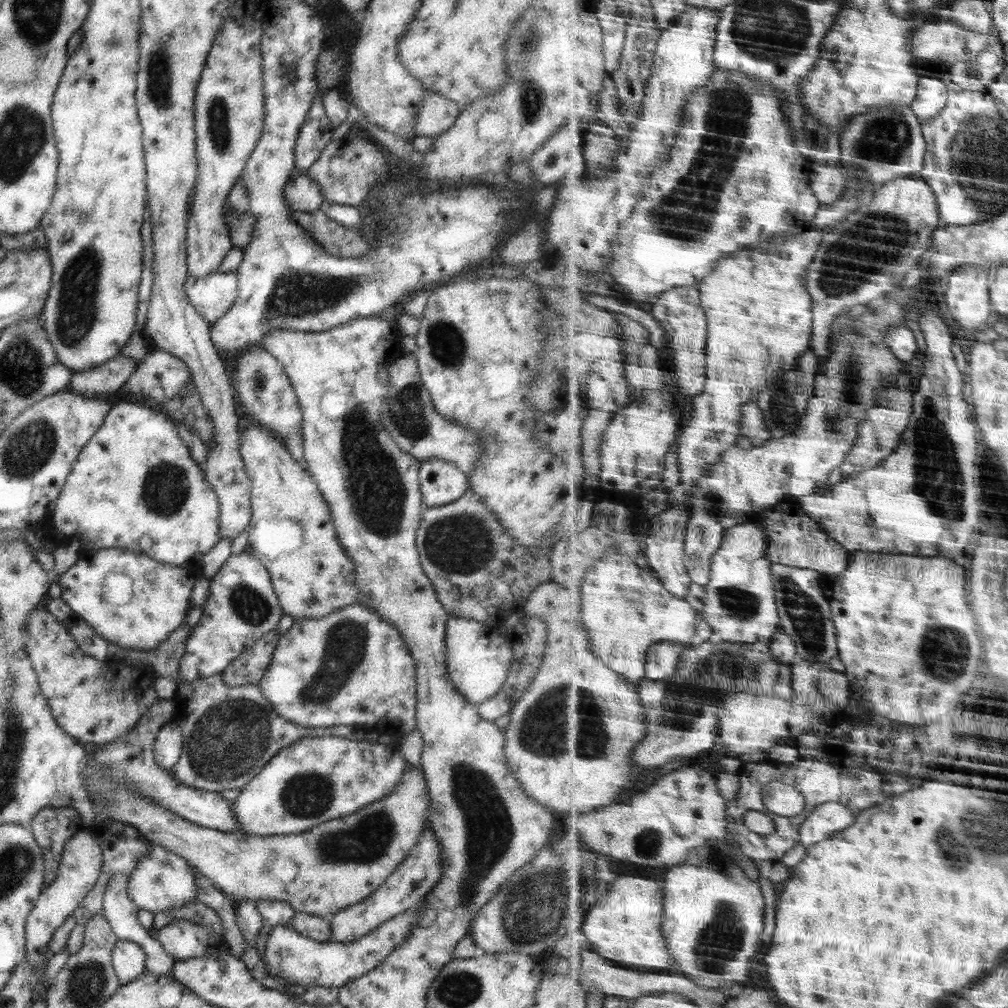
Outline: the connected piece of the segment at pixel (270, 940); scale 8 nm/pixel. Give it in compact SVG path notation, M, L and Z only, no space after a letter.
M420 903L418 907L405 910L402 914L383 922L372 932L350 943L339 943L334 940L317 941L302 936L301 933L286 925L276 925L268 934L262 959L268 974L276 980L301 983L305 988L311 986L340 988L343 984L354 981L372 970L392 951L395 951L405 938L411 935L411 930L422 911L423 903Z

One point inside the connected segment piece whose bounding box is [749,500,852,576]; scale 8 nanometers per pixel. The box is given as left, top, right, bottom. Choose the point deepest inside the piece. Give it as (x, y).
(797, 540)

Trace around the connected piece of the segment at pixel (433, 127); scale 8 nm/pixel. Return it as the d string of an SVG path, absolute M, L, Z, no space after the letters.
M428 91L423 92L423 99L415 122L415 134L436 137L447 131L456 122L462 107L444 95Z

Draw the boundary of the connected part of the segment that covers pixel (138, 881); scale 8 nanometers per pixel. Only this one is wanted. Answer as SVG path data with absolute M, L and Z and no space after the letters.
M151 843L150 852L140 858L137 868L127 878L127 893L139 910L148 910L154 914L169 911L174 907L185 907L186 903L195 903L199 893L199 882L195 879L198 874L194 866L180 856Z

